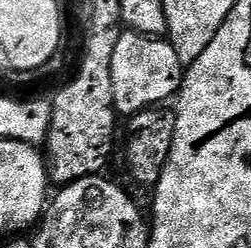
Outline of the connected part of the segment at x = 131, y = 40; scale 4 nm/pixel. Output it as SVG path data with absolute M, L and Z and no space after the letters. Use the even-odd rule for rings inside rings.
M132 31L122 32L119 43L115 43L115 55L111 55L111 91L114 109L122 118L128 119L144 109L161 107L172 102L181 91L185 70L186 66L179 63L179 55L175 55L175 47L171 47L169 40L161 37L145 37Z

